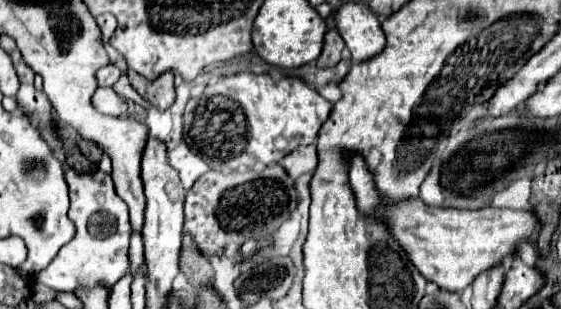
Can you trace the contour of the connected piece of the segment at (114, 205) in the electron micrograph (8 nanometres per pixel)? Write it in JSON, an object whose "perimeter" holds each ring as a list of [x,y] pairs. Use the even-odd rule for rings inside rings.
{"perimeter":[[[65,164],[65,180],[69,186],[71,208],[69,218],[77,226],[75,238],[65,244],[55,260],[49,264],[49,270],[41,270],[37,280],[55,290],[75,290],[79,284],[109,284],[113,286],[119,278],[129,272],[129,240],[131,240],[131,226],[125,202],[117,196],[113,188],[111,174],[101,170],[91,172],[77,172]],[[95,214],[107,214],[107,230],[97,230],[93,226]]]}

